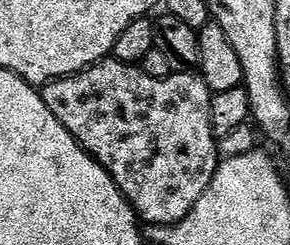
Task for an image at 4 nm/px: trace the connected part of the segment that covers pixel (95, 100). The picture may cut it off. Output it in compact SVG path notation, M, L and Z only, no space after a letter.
M109 57L95 63L93 67L85 67L76 75L66 75L62 79L53 79L51 83L43 84L42 94L50 113L54 113L54 117L58 117L58 121L62 121L62 125L82 144L84 150L106 169L106 173L110 173L110 177L116 182L128 204L132 206L133 211L145 224L167 223L171 225L180 223L188 216L190 209L194 209L194 205L198 205L198 197L202 197L202 193L206 193L218 166L218 140L210 125L210 105L212 104L213 92L209 91L199 74L174 73L165 79L159 79L158 77L150 77L145 71L140 70L139 66L119 63L115 57Z

